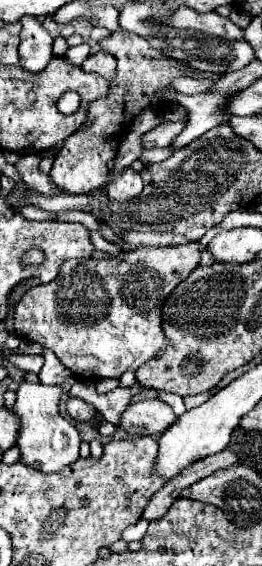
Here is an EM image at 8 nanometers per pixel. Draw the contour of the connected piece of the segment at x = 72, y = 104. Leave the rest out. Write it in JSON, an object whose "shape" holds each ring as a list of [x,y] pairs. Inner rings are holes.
{"shape":[[[63,93],[57,101],[57,107],[61,113],[75,113],[79,109],[79,103],[81,103],[81,97],[77,93]]]}

